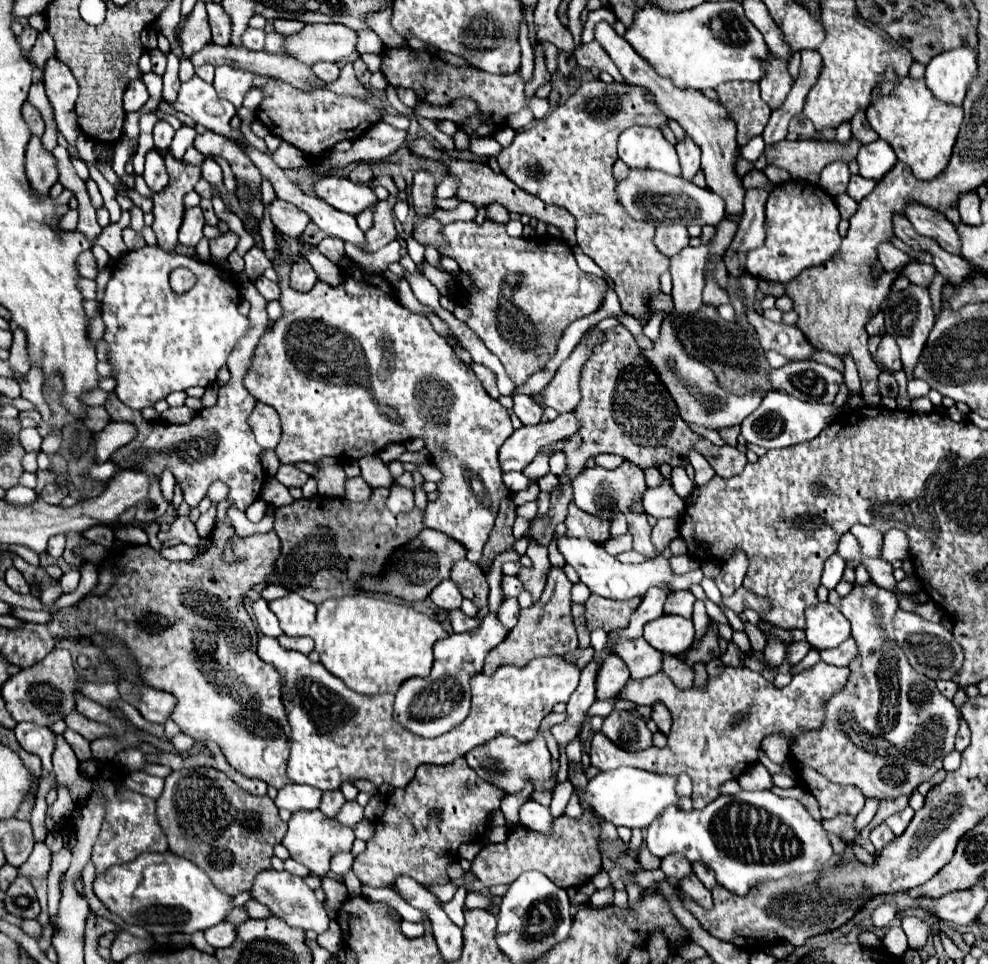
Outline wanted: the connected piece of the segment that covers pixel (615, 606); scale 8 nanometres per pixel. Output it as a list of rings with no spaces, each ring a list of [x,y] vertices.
[[[591,596],[585,602],[587,628],[589,630],[603,628],[605,632],[611,632],[615,628],[623,628],[629,624],[629,616],[635,612],[639,602],[641,602],[641,598],[617,602],[617,600],[607,600],[601,596]]]

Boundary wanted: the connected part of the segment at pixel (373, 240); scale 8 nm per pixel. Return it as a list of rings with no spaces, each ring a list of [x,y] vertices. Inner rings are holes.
[[[389,196],[388,199],[379,201],[375,206],[375,222],[373,222],[373,228],[369,232],[365,232],[367,240],[369,240],[369,252],[373,250],[379,250],[383,248],[385,244],[389,244],[391,240],[395,240],[397,236],[397,230],[395,230],[395,214],[393,214],[393,208],[395,205],[396,198],[390,198],[394,196]]]

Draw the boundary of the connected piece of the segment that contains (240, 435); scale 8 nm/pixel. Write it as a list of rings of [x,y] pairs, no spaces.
[[[243,282],[241,294],[251,304],[251,310],[249,310],[251,330],[247,332],[249,336],[239,340],[237,348],[227,360],[231,380],[229,384],[219,388],[219,400],[213,408],[201,410],[189,424],[167,424],[167,422],[153,424],[153,422],[143,420],[139,410],[127,408],[115,394],[111,394],[111,398],[105,404],[113,420],[133,422],[139,428],[137,438],[113,454],[113,460],[119,464],[119,468],[141,468],[147,474],[159,476],[163,468],[169,466],[173,470],[173,476],[181,480],[185,502],[191,508],[195,508],[207,496],[207,488],[213,482],[221,480],[223,484],[229,486],[229,504],[245,512],[247,506],[259,498],[261,486],[265,480],[265,472],[261,466],[263,448],[255,442],[255,434],[247,422],[251,412],[255,410],[257,400],[249,396],[249,390],[245,388],[243,380],[247,376],[249,366],[253,364],[253,352],[259,344],[259,338],[265,332],[263,328],[267,324],[267,314],[265,314],[267,302],[257,292],[253,282]]]

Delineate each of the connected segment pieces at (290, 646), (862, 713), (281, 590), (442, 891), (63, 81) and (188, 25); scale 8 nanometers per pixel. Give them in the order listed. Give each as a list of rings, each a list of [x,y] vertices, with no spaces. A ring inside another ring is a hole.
[[[281,634],[279,638],[279,644],[287,650],[297,650],[301,654],[309,654],[313,650],[313,640],[311,638],[291,638],[291,636],[285,636]]]
[[[867,582],[865,586],[855,586],[845,598],[839,598],[835,590],[829,590],[829,602],[835,604],[851,622],[853,638],[859,646],[859,656],[849,664],[851,676],[847,686],[827,702],[827,716],[821,730],[803,732],[791,748],[791,754],[803,764],[821,772],[831,782],[859,786],[867,798],[873,796],[885,800],[911,794],[921,782],[929,780],[937,770],[941,770],[943,756],[953,750],[953,740],[959,730],[959,710],[937,690],[931,678],[911,668],[903,650],[895,644],[891,618],[897,610],[897,594]]]
[[[267,584],[267,588],[261,592],[261,596],[263,596],[267,602],[271,602],[271,600],[275,600],[275,598],[283,598],[285,594],[287,594],[287,588],[281,586],[281,584]]]
[[[449,882],[449,884],[441,884],[441,886],[425,886],[429,892],[433,892],[441,902],[449,902],[453,900],[455,892],[457,892],[457,884]]]
[[[49,58],[45,66],[45,90],[55,110],[55,120],[59,132],[65,136],[71,148],[76,147],[77,136],[81,134],[77,116],[75,116],[75,100],[77,100],[77,80],[69,72],[69,68],[57,58]]]
[[[197,2],[193,12],[185,16],[179,32],[179,42],[187,58],[211,42],[211,28],[203,2]]]

